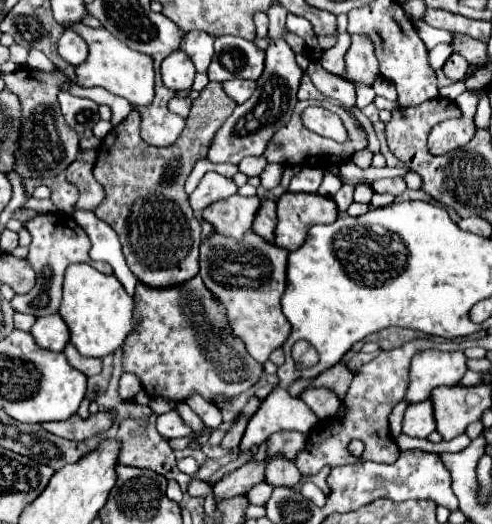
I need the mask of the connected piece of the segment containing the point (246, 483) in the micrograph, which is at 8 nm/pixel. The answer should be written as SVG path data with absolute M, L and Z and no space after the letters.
M267 460L261 462L247 462L241 468L225 474L215 486L213 486L213 494L215 500L223 500L223 498L233 498L239 494L247 494L255 484L265 480L265 466Z

